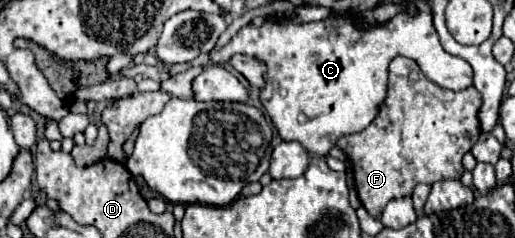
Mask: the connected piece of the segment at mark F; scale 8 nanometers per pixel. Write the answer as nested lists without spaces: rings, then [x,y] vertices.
[[[408,57],[392,59],[388,73],[386,99],[374,121],[364,131],[338,139],[338,147],[352,161],[358,197],[374,219],[380,219],[390,199],[410,197],[418,183],[460,179],[462,157],[480,137],[480,93],[474,87],[456,91],[450,101],[450,91],[432,83]]]

